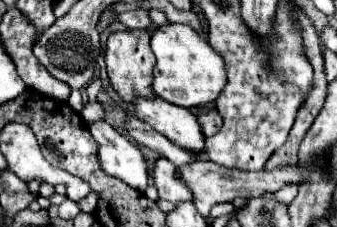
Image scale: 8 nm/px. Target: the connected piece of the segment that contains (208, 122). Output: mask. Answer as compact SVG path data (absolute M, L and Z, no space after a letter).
M215 109L201 111L201 113L197 115L197 121L199 121L201 131L203 131L203 135L205 135L205 137L215 135L215 133L221 129L221 125L223 125L223 119L219 117L219 113L217 113Z

